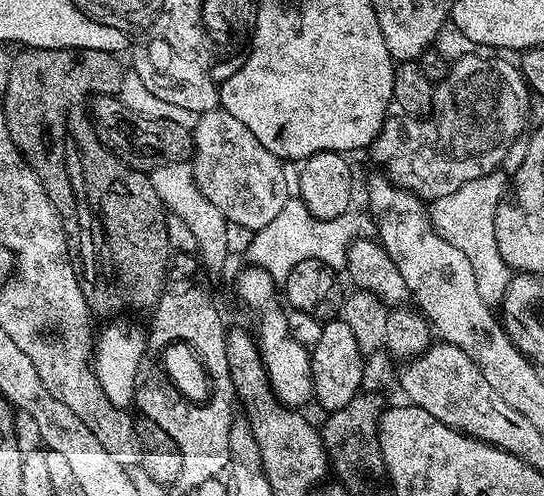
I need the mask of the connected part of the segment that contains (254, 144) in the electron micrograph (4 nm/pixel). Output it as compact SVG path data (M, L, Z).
M220 109L200 112L197 124L191 130L191 166L199 189L203 189L203 197L207 197L225 219L245 225L254 233L260 232L279 214L291 195L285 184L282 160L263 149L247 125L239 125L236 117Z

